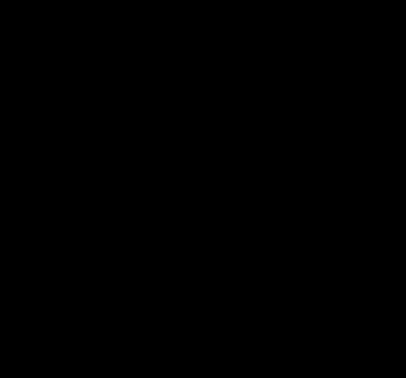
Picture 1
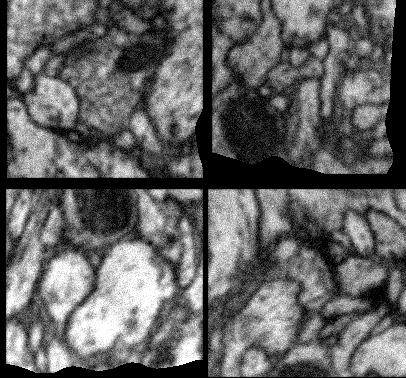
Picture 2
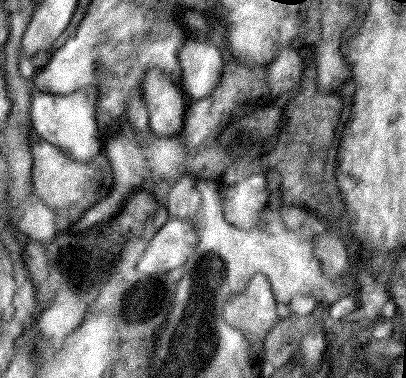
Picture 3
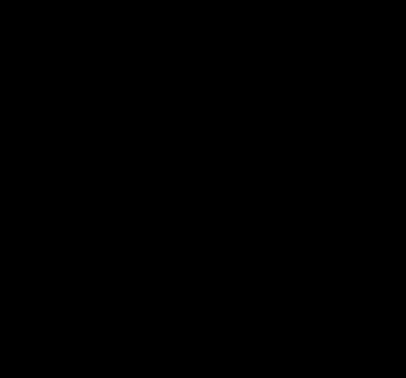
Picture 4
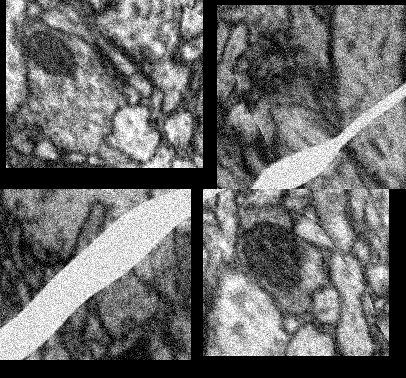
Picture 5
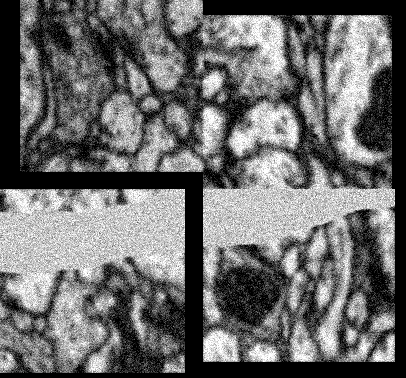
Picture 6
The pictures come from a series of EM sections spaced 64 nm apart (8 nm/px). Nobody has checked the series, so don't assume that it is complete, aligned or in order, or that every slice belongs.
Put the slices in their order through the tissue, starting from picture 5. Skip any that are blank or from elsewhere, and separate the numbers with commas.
5, 2, 6, 3

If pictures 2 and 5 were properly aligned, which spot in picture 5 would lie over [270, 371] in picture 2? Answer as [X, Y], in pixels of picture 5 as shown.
[301, 230]

